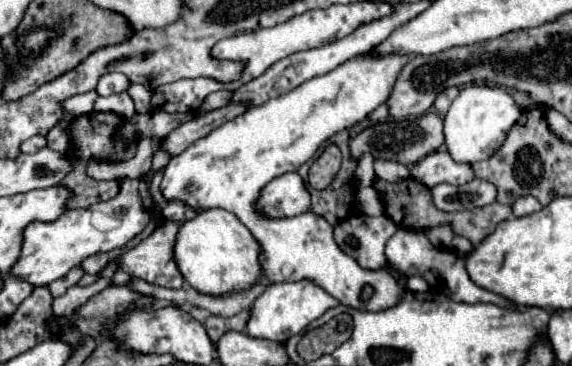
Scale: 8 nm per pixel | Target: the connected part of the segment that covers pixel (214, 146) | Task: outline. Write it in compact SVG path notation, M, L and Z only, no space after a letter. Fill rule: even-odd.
M359 55L321 77L305 81L281 97L269 99L265 105L249 107L243 115L213 129L207 137L195 141L169 161L161 181L163 197L167 201L181 201L199 211L219 207L235 213L259 241L263 249L261 265L271 283L311 279L341 305L373 309L373 313L397 305L401 293L407 291L407 275L391 265L377 271L361 269L353 257L341 253L333 239L333 227L313 211L293 219L273 219L257 209L257 201L263 187L275 179L275 175L297 171L317 153L323 141L341 129L349 129L363 121L375 107L379 107L389 97L405 63L405 55L387 55L383 59L367 59L365 55ZM365 285L373 287L373 297L369 301L361 301Z

